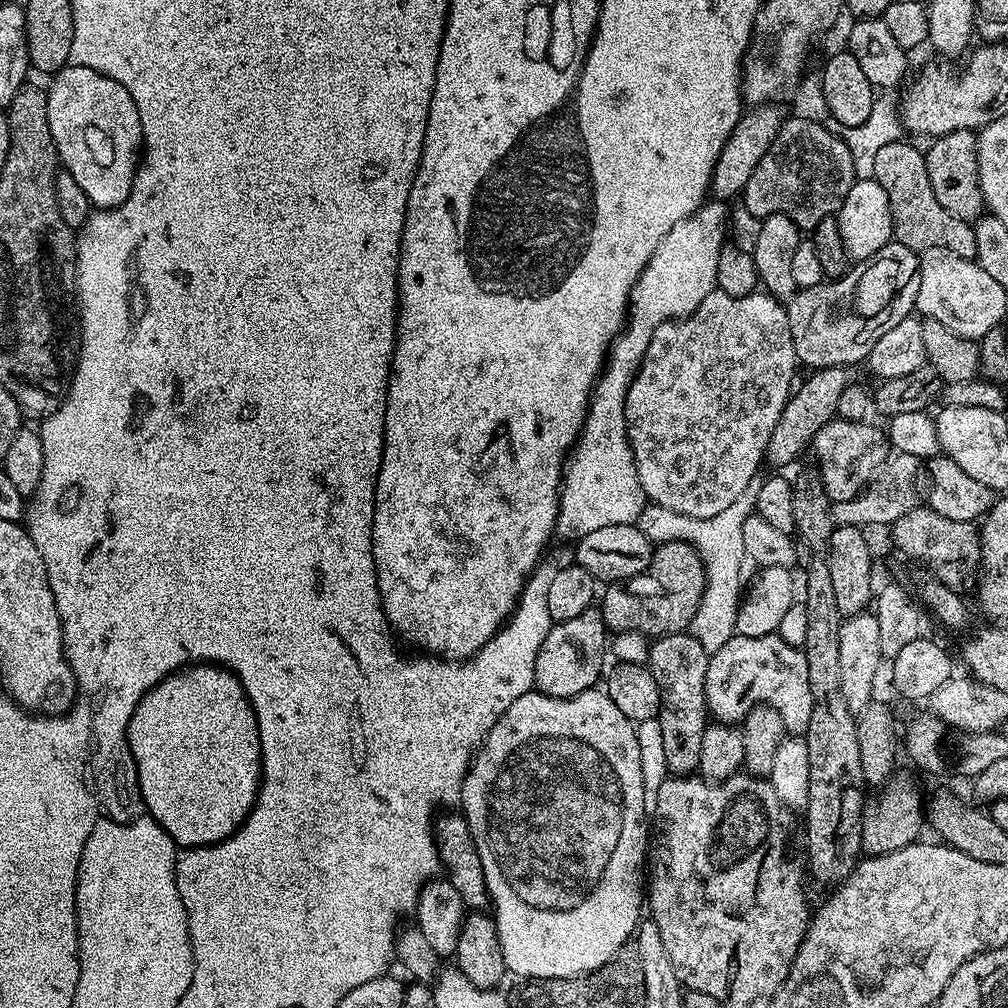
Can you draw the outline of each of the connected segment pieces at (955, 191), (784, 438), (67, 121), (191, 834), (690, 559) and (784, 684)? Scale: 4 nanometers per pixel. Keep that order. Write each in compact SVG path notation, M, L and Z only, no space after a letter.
M958 129L937 137L931 144L925 151L924 161L934 198L938 198L939 204L948 213L954 214L954 218L969 222L979 220L985 215L986 207L978 182L977 133L973 129Z
M847 367L817 368L808 374L812 376L799 381L778 418L778 426L774 426L774 434L770 434L766 460L769 465L772 463L776 467L773 469L784 470L787 464L794 463L803 452L807 453L816 432L831 420L837 419L838 400L842 398L842 390L846 390L850 383L848 373Z
M68 64L51 77L52 85L47 85L48 101L46 102L46 118L50 126L50 134L54 138L56 155L63 171L68 172L82 186L86 198L92 206L103 210L115 208L127 198L132 189L132 180L136 177L138 157L142 152L142 122L138 118L138 106L134 98L114 78L106 78L106 74L98 74L98 70L90 70L86 66Z
M210 663L194 664L180 669L160 680L138 702L134 714L128 723L128 745L132 751L132 757L136 763L136 777L140 783L140 798L147 815L159 822L164 827L164 832L181 849L207 848L227 840L241 824L244 823L254 805L256 795L260 792L260 739L258 738L258 722L252 709L252 703L248 701L248 691L240 684L240 680L227 668L221 668Z
M684 541L666 542L653 551L652 561L643 576L612 582L605 587L608 588L605 592L603 589L598 607L604 616L604 627L611 631L613 628L616 634L639 634L649 638L685 631L702 602L707 584L698 550Z
M778 634L764 637L733 635L724 646L711 653L706 670L706 702L708 714L713 721L721 724L739 725L750 710L759 704L768 704L782 714L784 730L788 736L803 737L810 726L812 713L812 691L810 690L810 666L806 666L803 648L790 646Z

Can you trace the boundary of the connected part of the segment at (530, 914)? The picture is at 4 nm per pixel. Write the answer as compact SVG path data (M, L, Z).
M599 687L587 688L582 694L574 694L570 698L554 698L553 696L544 696L541 692L535 690L522 694L522 698L518 698L518 702L514 702L514 706L510 706L510 710L506 710L506 714L502 714L502 718L498 718L498 722L494 722L494 726L488 731L488 736L484 739L480 749L476 751L476 755L472 758L472 763L468 765L468 773L464 779L464 785L460 791L459 807L462 809L462 815L468 821L470 826L470 834L474 834L474 842L478 846L478 858L482 858L482 872L486 874L486 886L488 887L488 899L491 907L496 907L494 911L494 919L496 921L496 933L498 934L498 942L502 946L502 958L504 959L505 969L509 973L512 972L516 976L525 976L525 981L534 980L553 980L554 978L570 978L571 976L583 976L586 972L598 970L606 962L610 962L616 957L617 952L633 939L634 933L642 919L642 909L646 904L646 857L648 854L648 841L650 839L650 828L646 823L646 813L644 810L644 787L642 786L642 762L640 761L640 751L638 750L638 738L633 721L626 718L626 714L622 714L622 710L618 710L618 706L614 706L612 699L608 697L607 691L601 690Z

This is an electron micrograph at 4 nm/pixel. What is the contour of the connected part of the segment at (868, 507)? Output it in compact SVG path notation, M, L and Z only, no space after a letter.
M896 452L880 464L871 482L852 499L837 501L832 508L833 521L843 527L890 526L902 514L919 507L916 478L922 470L922 460L912 454Z

